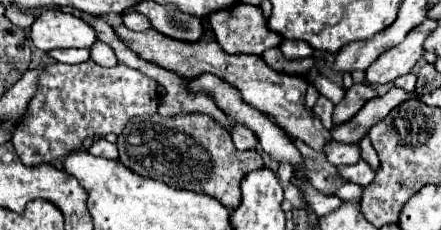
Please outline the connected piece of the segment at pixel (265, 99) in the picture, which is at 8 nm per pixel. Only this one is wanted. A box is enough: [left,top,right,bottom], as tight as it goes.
[114,25,332,151]

